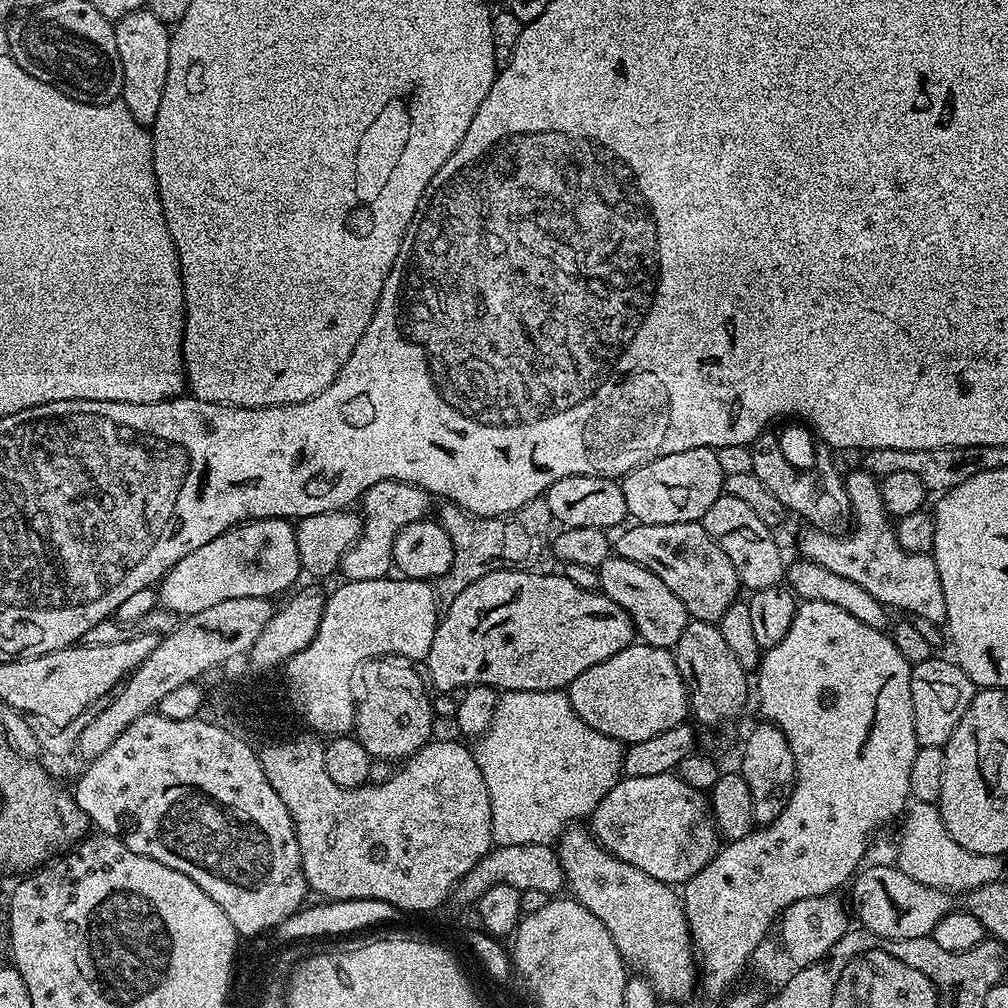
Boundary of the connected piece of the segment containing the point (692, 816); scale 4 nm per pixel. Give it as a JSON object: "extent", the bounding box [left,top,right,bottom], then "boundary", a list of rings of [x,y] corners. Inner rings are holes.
{"extent":[590,772,722,886],"boundary":[[[671,772],[653,774],[650,778],[624,776],[592,811],[590,831],[603,848],[622,858],[622,862],[630,862],[630,866],[638,866],[642,874],[650,874],[650,878],[658,878],[658,882],[673,886],[683,886],[687,880],[694,878],[694,874],[698,874],[702,866],[716,857],[722,844],[705,793],[682,782],[679,775]]]}

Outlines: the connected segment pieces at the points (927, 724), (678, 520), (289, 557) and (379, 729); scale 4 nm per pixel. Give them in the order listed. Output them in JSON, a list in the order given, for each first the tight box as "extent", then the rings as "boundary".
[{"extent":[910,658,978,748],"boundary":[[[933,658],[912,669],[910,702],[914,710],[914,734],[917,745],[922,748],[943,748],[948,743],[978,691],[959,664],[948,660]]]},{"extent":[622,448,724,524],"boundary":[[[714,448],[682,450],[682,454],[666,454],[639,464],[622,478],[629,517],[641,524],[694,524],[703,521],[706,510],[710,510],[723,493],[724,477]]]},{"extent":[158,518,302,618],"boundary":[[[284,518],[271,522],[246,520],[218,534],[218,538],[206,542],[206,546],[190,550],[186,558],[178,561],[159,581],[158,604],[161,609],[173,612],[176,618],[183,618],[230,598],[276,598],[279,592],[287,593],[299,576],[302,569],[295,527]]]},{"extent":[352,662,433,762],"boundary":[[[382,662],[380,665],[367,665],[366,670],[355,673],[355,676],[355,683],[352,683],[356,703],[354,735],[377,761],[403,762],[433,739],[429,689],[419,671],[409,672],[401,665]]]}]

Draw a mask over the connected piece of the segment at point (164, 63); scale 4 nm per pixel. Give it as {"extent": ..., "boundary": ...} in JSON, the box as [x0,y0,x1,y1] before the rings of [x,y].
{"extent":[115,7,170,126],"boundary":[[[147,7],[134,10],[122,19],[115,21],[116,41],[118,42],[118,58],[122,62],[122,82],[124,91],[122,99],[126,110],[134,116],[134,122],[150,126],[154,118],[158,118],[158,105],[162,103],[162,90],[166,90],[166,70],[170,66],[170,35],[169,25],[163,24]]]}

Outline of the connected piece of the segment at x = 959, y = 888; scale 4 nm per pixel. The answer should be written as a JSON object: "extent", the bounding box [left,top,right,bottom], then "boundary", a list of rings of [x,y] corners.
{"extent":[895,803,1005,894],"boundary":[[[913,803],[903,813],[903,820],[895,863],[906,875],[914,878],[914,882],[922,882],[922,886],[934,886],[949,894],[967,894],[975,888],[997,883],[1003,877],[1000,875],[1004,872],[1005,861],[1001,857],[974,854],[950,838],[950,830],[946,830],[936,804]]]}

